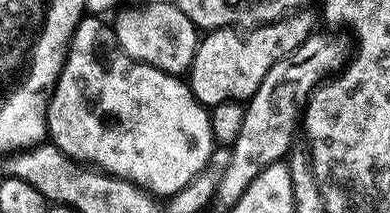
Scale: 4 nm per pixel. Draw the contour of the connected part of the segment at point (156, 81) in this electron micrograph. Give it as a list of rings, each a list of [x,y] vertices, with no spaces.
[[[84,16],[79,21],[79,27],[76,28],[75,35],[71,38],[71,45],[63,59],[63,68],[59,71],[59,78],[56,79],[55,85],[49,94],[47,132],[50,141],[58,150],[65,152],[75,161],[90,164],[92,167],[102,170],[105,174],[111,174],[115,178],[124,178],[127,182],[133,182],[149,194],[170,196],[181,192],[181,188],[189,185],[207,167],[211,153],[217,145],[211,131],[211,116],[208,107],[202,106],[197,101],[193,96],[190,85],[182,77],[167,74],[164,70],[158,70],[144,62],[133,61],[125,51],[119,49],[119,42],[115,39],[114,29],[108,23],[106,26],[103,21],[104,19],[99,16]]]

